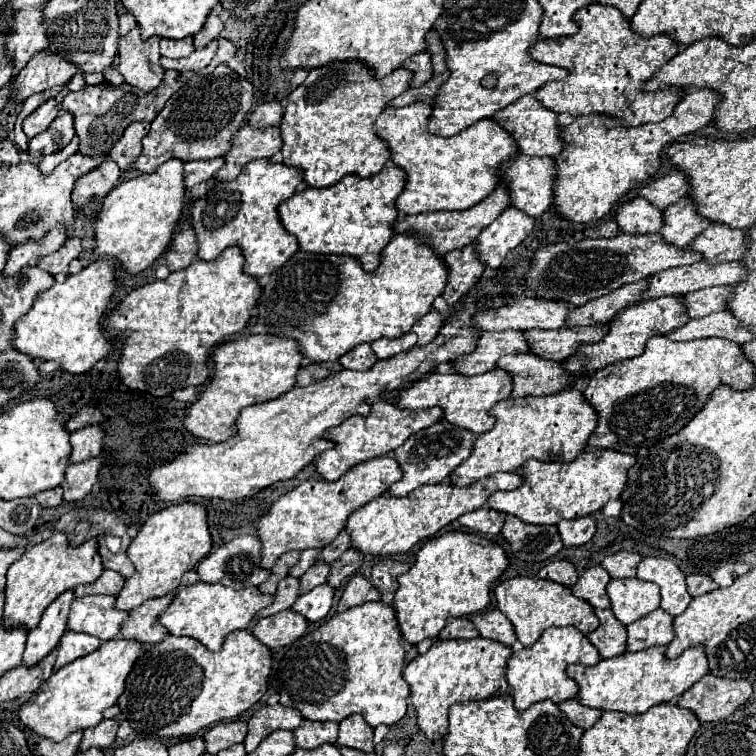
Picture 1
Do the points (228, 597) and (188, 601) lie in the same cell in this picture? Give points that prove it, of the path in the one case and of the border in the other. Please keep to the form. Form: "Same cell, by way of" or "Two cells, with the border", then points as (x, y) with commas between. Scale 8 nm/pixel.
Same cell, by way of (189, 596)

